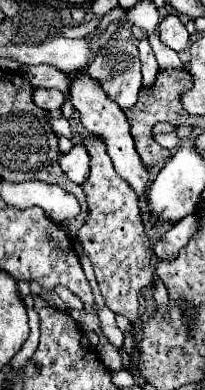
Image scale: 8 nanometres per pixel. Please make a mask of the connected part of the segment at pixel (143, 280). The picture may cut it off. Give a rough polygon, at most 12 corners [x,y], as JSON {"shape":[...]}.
{"shape":[[87,133],[77,237],[105,305],[133,323],[155,283],[139,195]]}

